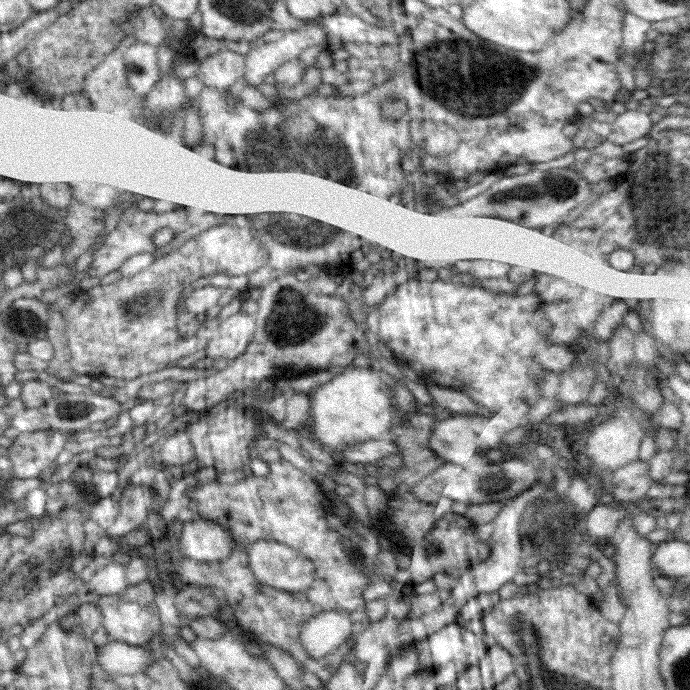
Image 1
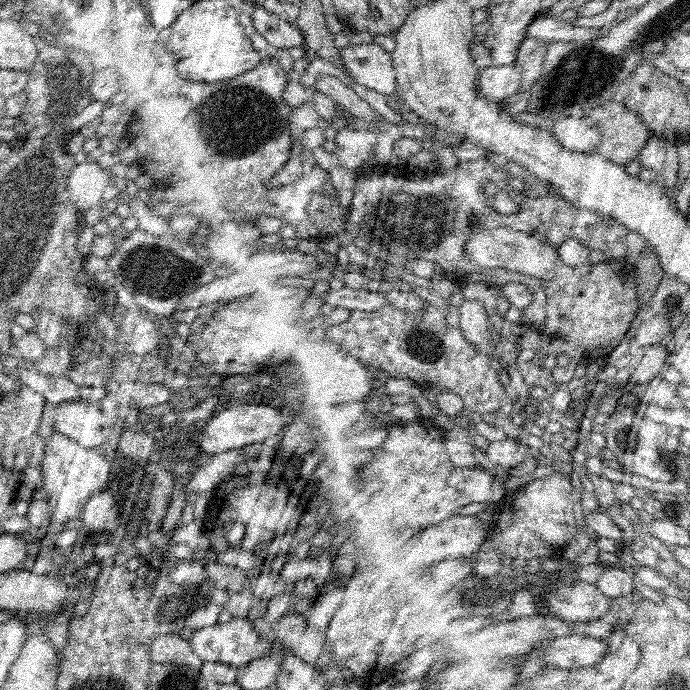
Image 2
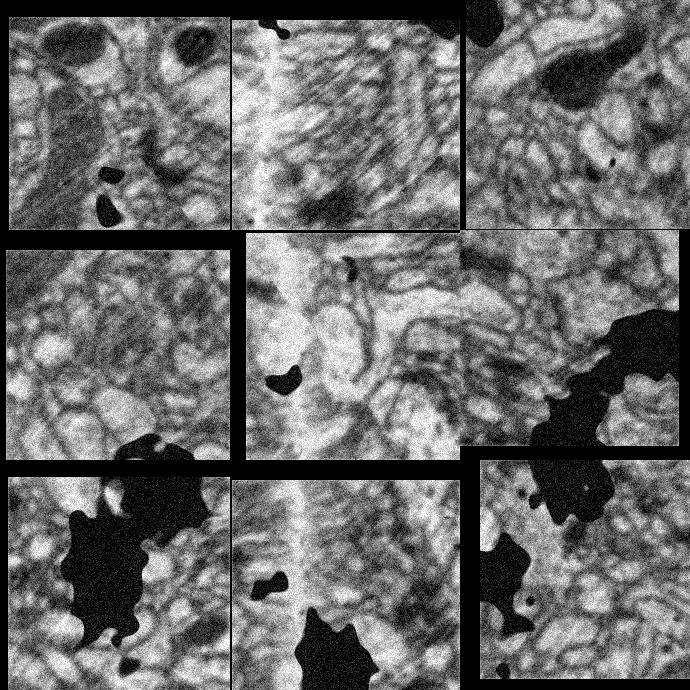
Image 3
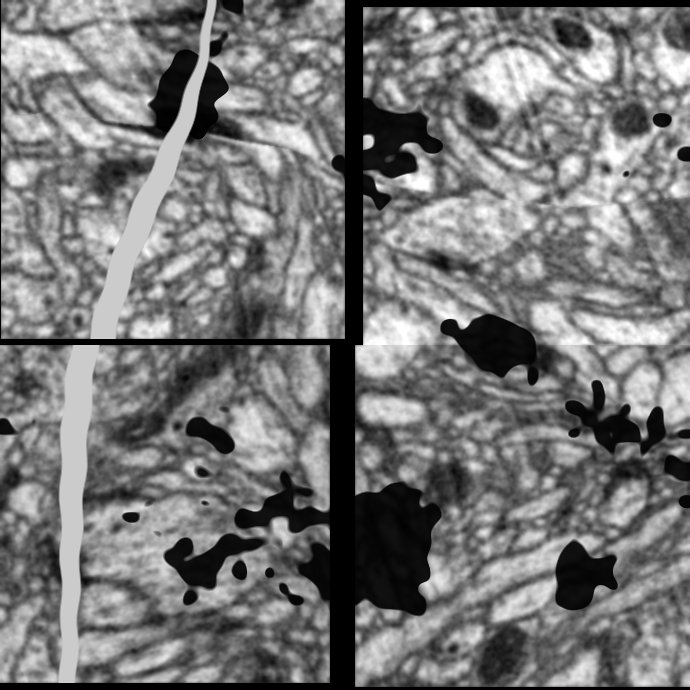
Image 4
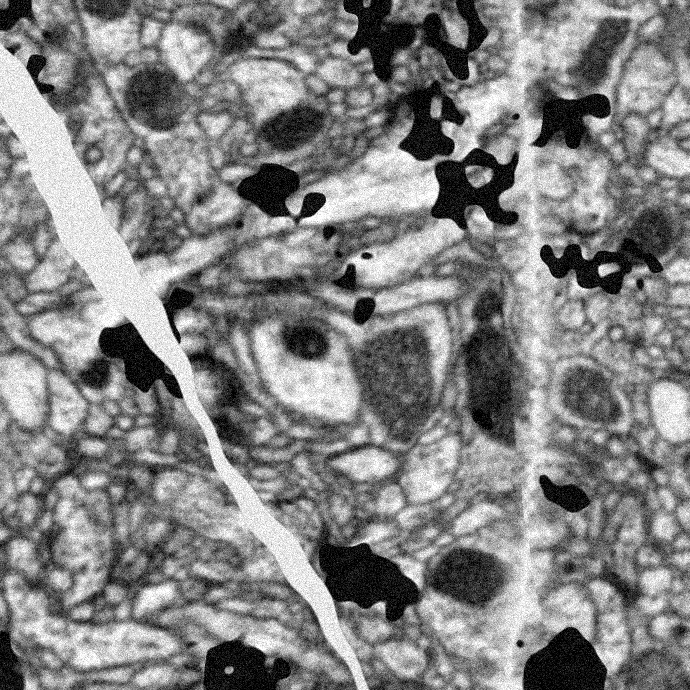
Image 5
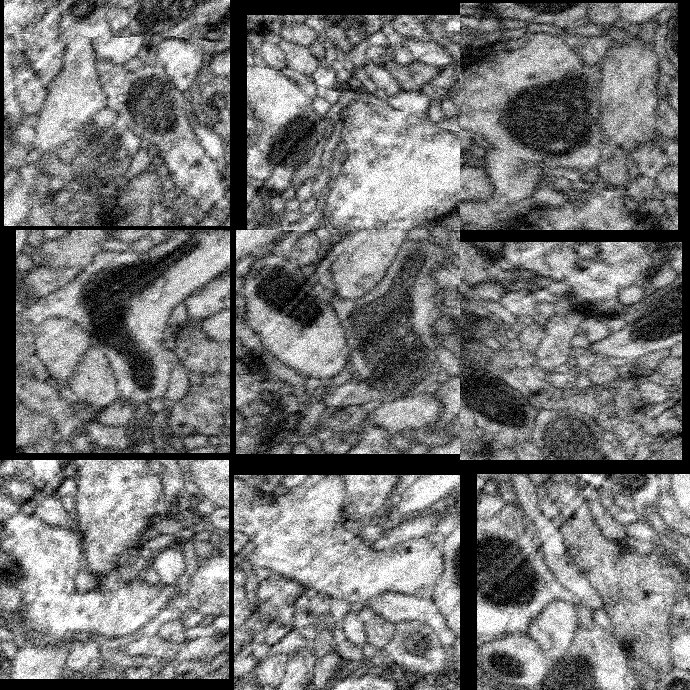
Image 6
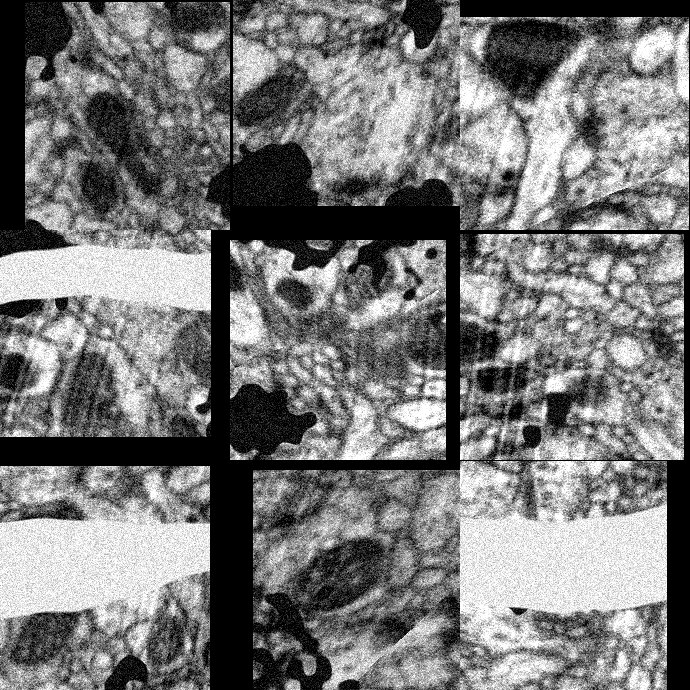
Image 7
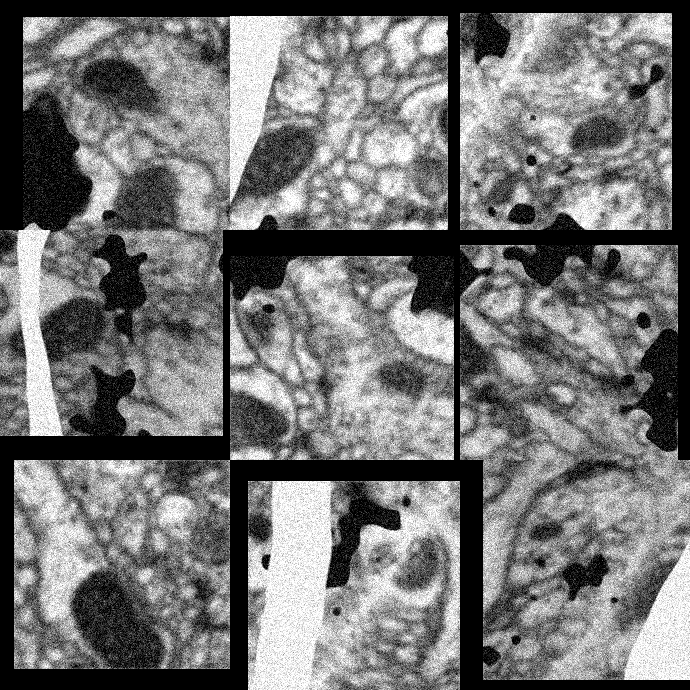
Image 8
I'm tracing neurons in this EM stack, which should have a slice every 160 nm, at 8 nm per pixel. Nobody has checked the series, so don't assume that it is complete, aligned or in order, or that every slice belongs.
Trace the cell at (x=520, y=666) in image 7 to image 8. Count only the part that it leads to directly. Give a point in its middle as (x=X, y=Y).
(x=537, y=611)

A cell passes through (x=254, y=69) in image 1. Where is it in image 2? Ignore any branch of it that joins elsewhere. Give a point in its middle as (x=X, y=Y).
(x=340, y=92)

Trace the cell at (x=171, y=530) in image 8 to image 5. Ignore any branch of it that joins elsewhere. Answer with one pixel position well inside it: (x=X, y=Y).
(x=187, y=50)

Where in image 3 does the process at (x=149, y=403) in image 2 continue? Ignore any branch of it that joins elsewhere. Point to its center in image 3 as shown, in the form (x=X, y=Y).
(x=209, y=455)

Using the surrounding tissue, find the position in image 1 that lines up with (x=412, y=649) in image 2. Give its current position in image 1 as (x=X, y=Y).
(x=278, y=642)

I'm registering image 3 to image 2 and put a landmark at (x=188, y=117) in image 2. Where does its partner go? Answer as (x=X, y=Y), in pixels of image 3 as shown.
(x=194, y=153)

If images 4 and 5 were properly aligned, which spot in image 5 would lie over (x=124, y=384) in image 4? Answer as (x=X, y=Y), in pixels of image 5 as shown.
(x=561, y=341)

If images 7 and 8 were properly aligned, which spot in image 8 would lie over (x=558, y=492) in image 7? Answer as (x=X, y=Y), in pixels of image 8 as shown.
(x=541, y=539)

